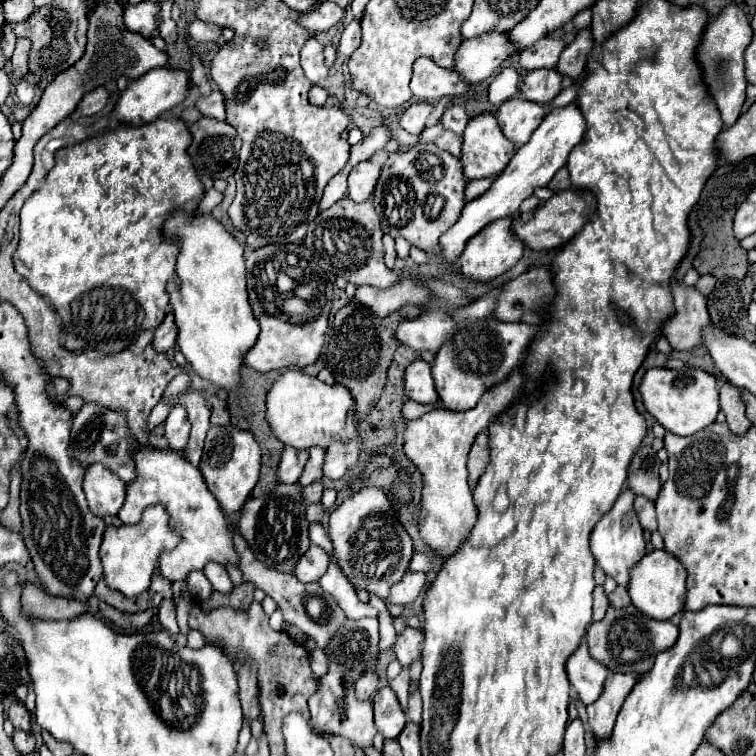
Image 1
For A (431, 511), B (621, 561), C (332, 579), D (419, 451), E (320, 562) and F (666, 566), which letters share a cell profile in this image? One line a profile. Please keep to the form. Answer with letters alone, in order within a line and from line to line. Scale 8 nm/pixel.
A D
B
C
E
F

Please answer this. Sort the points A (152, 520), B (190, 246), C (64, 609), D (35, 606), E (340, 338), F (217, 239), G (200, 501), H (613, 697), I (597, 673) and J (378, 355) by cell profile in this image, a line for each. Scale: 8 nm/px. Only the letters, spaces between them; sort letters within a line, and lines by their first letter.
A
B F
C D
E J
G
H
I

